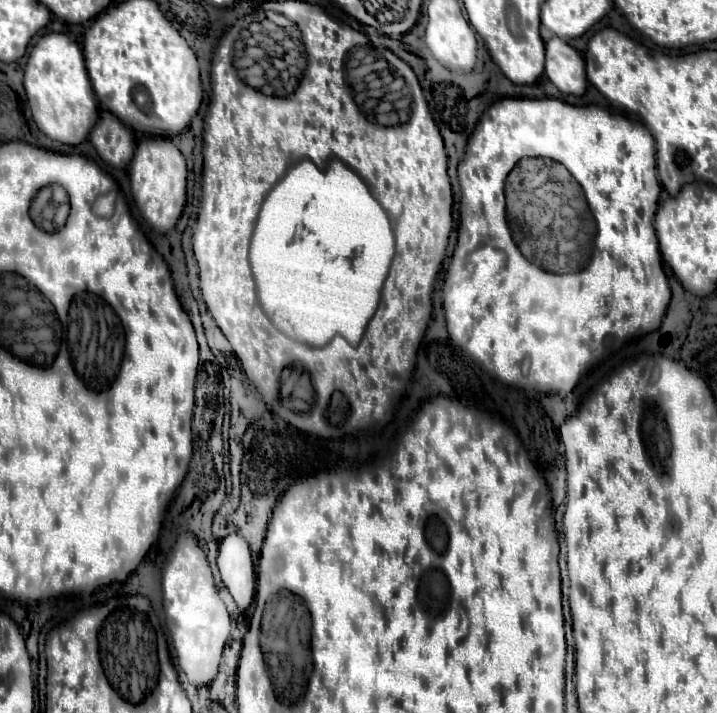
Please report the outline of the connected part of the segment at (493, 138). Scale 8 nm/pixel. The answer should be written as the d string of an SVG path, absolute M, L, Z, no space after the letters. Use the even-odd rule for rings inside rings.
M518 97L492 103L472 131L466 155L458 165L458 181L462 189L458 243L442 287L450 339L483 370L508 385L534 387L546 393L570 393L580 375L592 367L592 341L600 341L598 337L592 337L594 333L626 337L658 329L670 303L670 287L662 269L658 239L652 225L660 195L654 159L654 137L640 119L610 113L598 105L570 105L554 97ZM544 155L562 163L582 185L598 225L596 251L590 263L574 273L554 275L530 263L512 241L506 223L506 175L520 159ZM526 355L530 359L528 375L520 369Z

